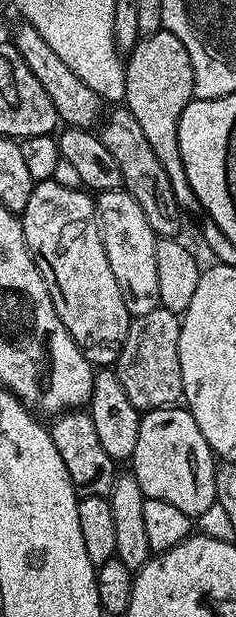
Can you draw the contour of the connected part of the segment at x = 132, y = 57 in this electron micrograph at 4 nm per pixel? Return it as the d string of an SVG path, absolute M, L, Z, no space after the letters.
M162 28L154 34L144 35L130 50L125 62L124 97L124 105L135 116L135 120L139 120L139 128L143 128L147 144L151 144L155 156L159 156L159 164L163 164L171 180L171 188L175 188L175 200L182 211L189 212L198 203L183 168L183 156L179 156L179 116L183 116L183 108L187 108L195 95L191 56L187 56L187 48L183 48L183 40L179 40L179 36Z

